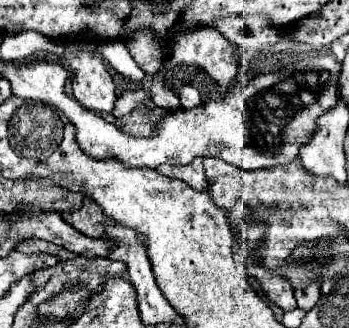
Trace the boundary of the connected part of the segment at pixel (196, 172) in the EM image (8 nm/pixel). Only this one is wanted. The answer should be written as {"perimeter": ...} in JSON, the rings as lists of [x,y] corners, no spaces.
{"perimeter":[[[197,157],[190,165],[186,166],[160,165],[156,171],[166,175],[166,177],[176,177],[180,181],[186,181],[187,185],[198,189],[198,191],[208,189],[208,179],[206,179],[206,173],[204,173],[203,158],[201,157]]]}

